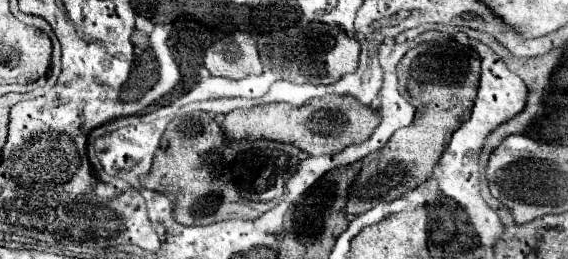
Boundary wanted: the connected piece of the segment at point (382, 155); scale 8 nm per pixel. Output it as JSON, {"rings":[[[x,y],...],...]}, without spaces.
{"rings":[[[455,39],[421,43],[403,55],[397,65],[397,75],[401,91],[407,91],[407,101],[417,107],[415,119],[409,127],[395,131],[385,147],[361,161],[359,175],[349,187],[349,201],[345,205],[347,217],[361,215],[377,203],[393,201],[431,177],[439,155],[443,153],[443,147],[447,147],[443,141],[443,131],[455,131],[471,115],[479,73],[479,55]]]}

